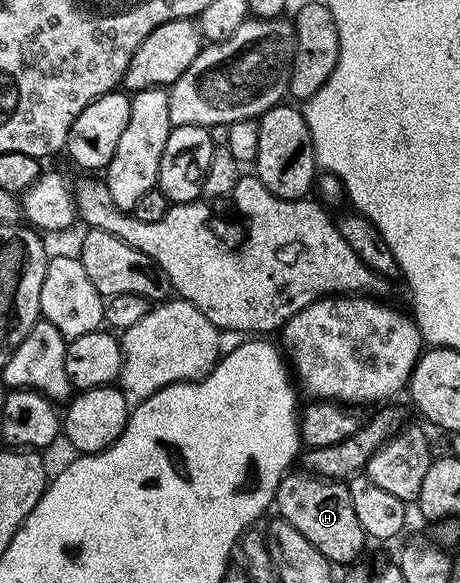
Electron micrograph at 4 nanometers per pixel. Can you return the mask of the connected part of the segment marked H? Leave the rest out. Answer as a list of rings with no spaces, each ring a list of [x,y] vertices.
[[[289,470],[284,473],[282,482],[278,486],[276,491],[276,502],[274,505],[275,511],[277,512],[279,519],[290,522],[290,526],[294,526],[294,530],[298,530],[298,534],[302,534],[302,538],[306,538],[306,542],[310,542],[310,546],[314,546],[314,550],[318,550],[318,554],[322,554],[326,559],[331,560],[333,565],[340,566],[340,564],[351,565],[353,562],[351,560],[356,560],[360,556],[360,551],[364,548],[364,543],[366,543],[366,537],[364,531],[362,530],[362,522],[358,522],[358,514],[354,510],[354,501],[350,499],[350,490],[348,489],[347,483],[344,482],[325,482],[320,479],[319,476],[314,476],[311,474],[305,474],[300,470]]]

